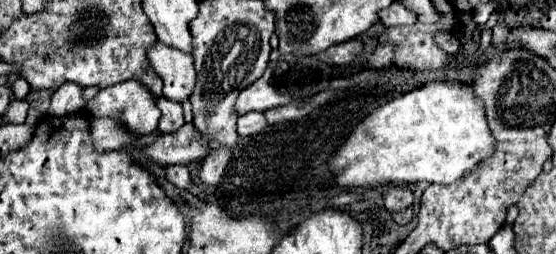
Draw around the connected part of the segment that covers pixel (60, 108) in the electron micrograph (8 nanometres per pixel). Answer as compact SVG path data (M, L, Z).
M65 82L57 94L51 98L51 108L49 114L53 116L65 116L77 110L83 110L87 102L83 100L83 86L77 86L77 82Z

